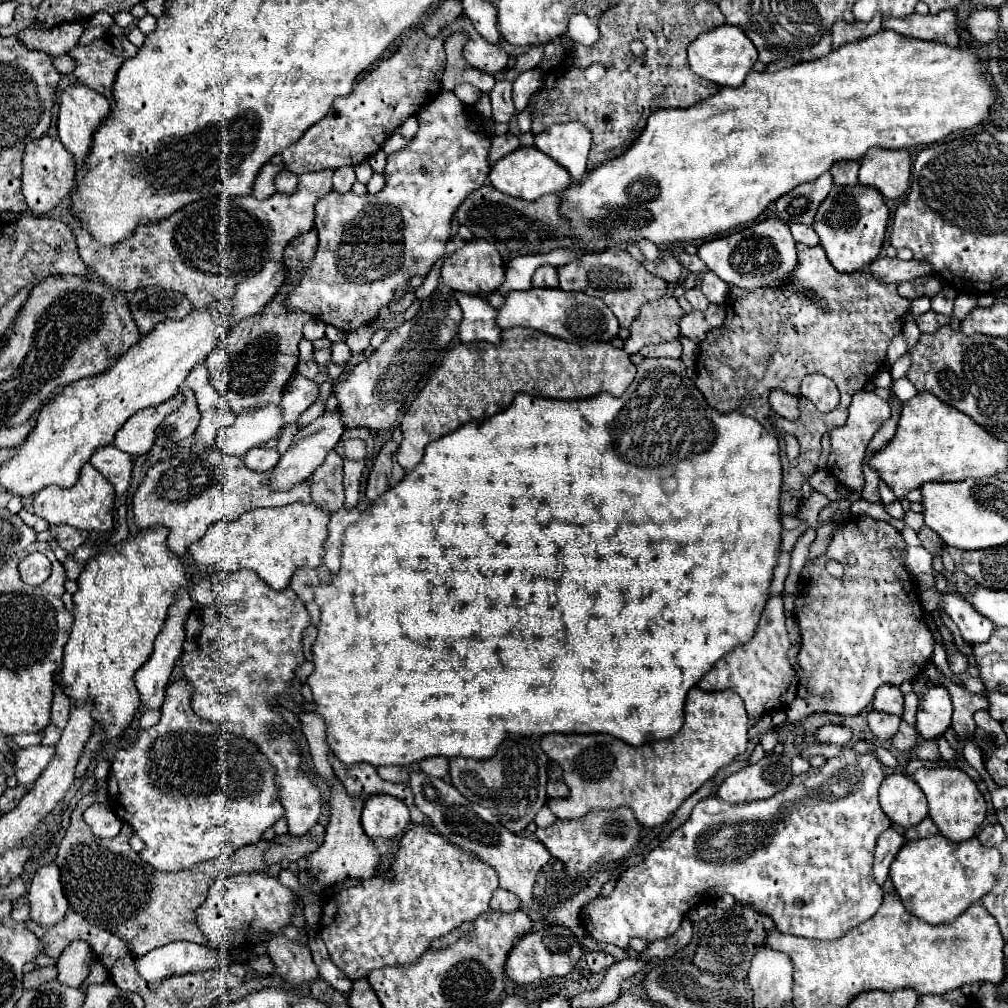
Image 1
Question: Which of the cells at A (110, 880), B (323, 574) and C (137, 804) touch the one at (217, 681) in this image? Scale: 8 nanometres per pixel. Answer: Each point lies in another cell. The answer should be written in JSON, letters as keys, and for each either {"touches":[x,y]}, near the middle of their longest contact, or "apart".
{"A":{"touches":[303,834]},"B":{"touches":[297,594]},"C":{"touches":[239,737]}}

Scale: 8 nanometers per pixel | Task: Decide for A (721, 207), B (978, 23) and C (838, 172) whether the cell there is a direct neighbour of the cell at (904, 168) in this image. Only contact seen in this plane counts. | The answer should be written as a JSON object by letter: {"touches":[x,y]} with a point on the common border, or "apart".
{"A":{"touches":[882,148]},"B":"apart","C":{"touches":[857,172]}}

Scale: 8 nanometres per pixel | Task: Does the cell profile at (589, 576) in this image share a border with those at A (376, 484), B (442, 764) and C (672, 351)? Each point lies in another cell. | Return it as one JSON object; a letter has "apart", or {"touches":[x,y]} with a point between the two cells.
{"A":{"touches":[384,492]},"B":{"touches":[433,756]},"C":{"touches":[663,357]}}

